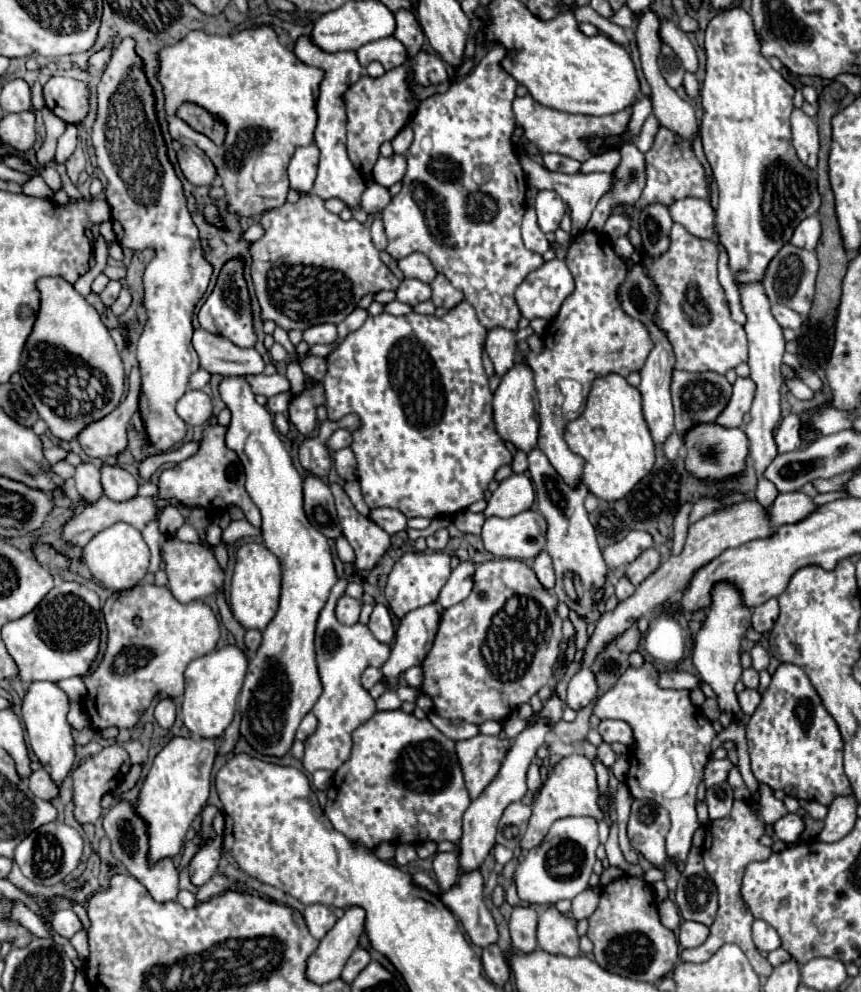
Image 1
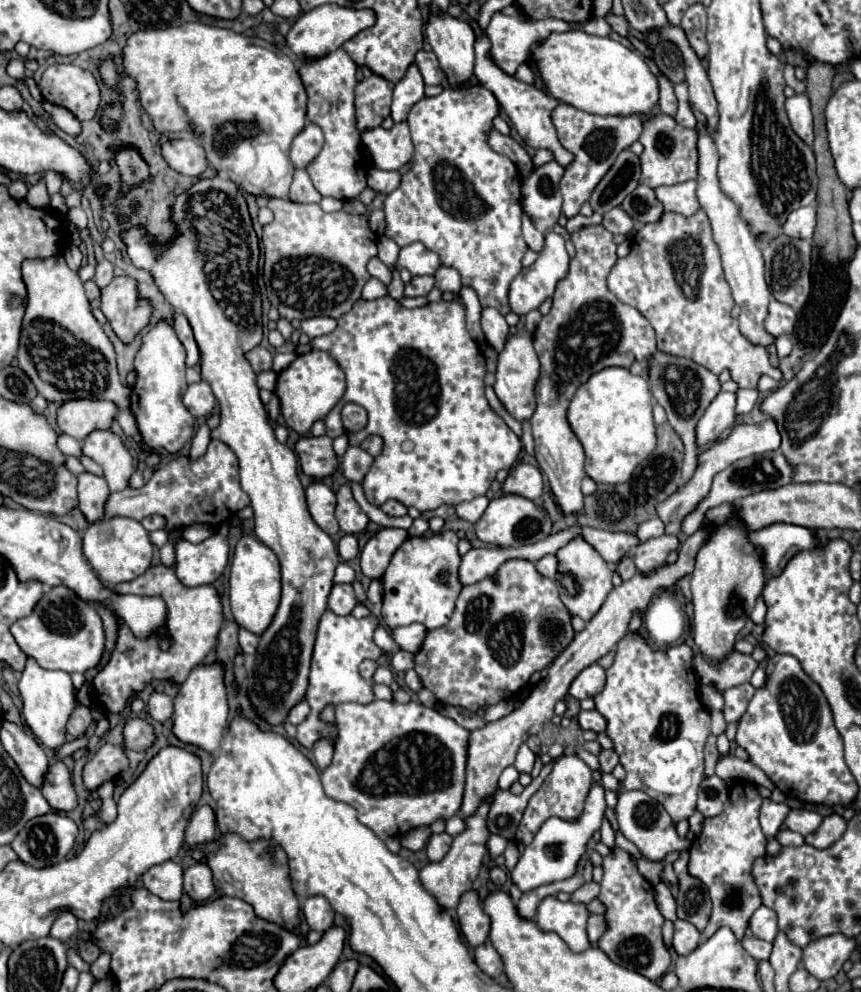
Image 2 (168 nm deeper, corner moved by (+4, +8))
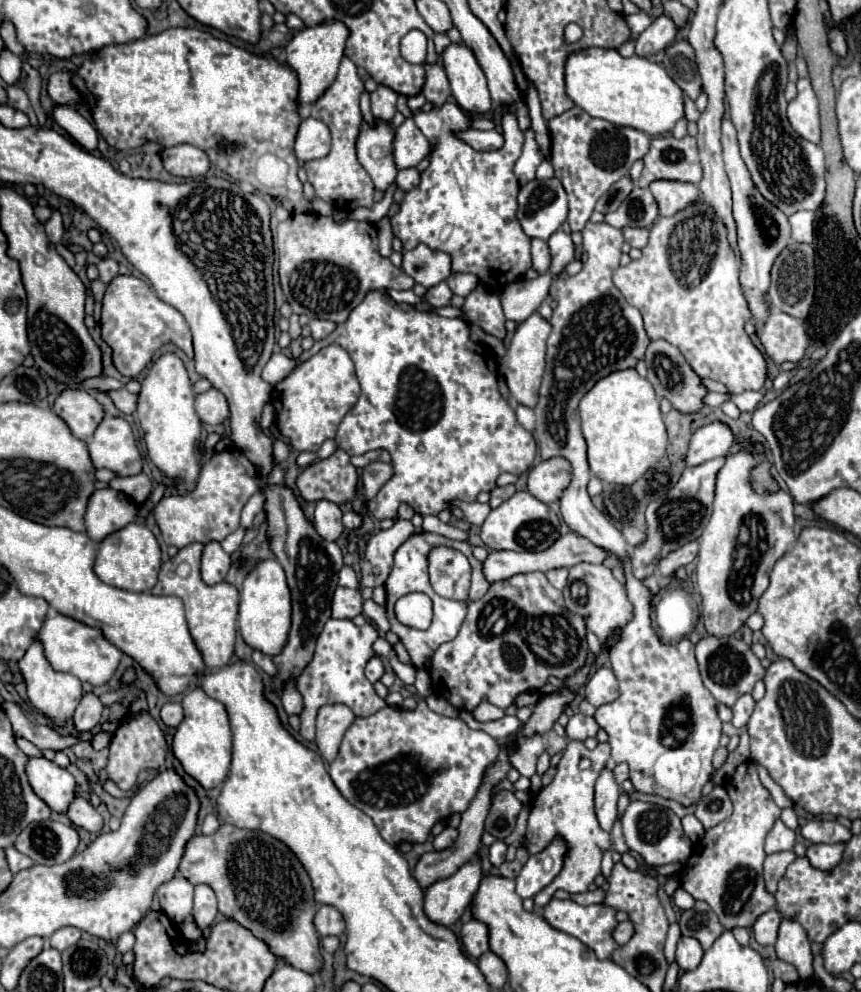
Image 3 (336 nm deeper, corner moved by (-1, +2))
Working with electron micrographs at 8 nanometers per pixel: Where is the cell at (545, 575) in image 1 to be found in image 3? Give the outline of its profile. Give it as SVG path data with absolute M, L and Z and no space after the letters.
M566 568L550 570L550 572L546 572L546 578L548 578L548 582L550 582L552 586L556 586L558 590L562 590L564 584L566 584L566 578L568 578L568 570L566 570Z

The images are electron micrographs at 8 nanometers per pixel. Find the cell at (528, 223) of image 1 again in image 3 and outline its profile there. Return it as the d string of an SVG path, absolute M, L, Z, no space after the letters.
M532 238L532 266L536 272L544 274L550 266L550 252L548 252L548 244L540 238Z

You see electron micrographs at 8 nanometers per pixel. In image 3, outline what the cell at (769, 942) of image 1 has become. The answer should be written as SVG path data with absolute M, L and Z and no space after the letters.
M774 908L768 910L766 914L762 914L762 916L756 920L756 924L752 926L754 938L758 940L758 944L762 944L762 946L772 946L772 944L776 942L776 936L778 936L778 926L780 926L780 922L782 922L782 918L780 918L780 914L778 914Z

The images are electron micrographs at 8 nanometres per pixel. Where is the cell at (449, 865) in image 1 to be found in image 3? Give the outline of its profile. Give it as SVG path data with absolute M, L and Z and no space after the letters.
M444 828L444 830L434 838L434 850L446 850L446 848L450 848L450 846L454 844L456 836L458 836L458 830L454 830L454 828Z

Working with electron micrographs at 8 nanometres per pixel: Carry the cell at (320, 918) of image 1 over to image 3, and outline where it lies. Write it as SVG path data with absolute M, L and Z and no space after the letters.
M322 904L322 906L318 906L314 926L322 938L324 936L340 936L344 932L344 918L334 906Z

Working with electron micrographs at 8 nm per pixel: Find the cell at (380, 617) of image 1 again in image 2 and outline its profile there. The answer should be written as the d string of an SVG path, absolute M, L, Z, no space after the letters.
M379 626L379 628L375 630L375 644L377 644L383 652L387 652L387 654L399 652L399 646L397 646L395 640L389 636L389 630L383 628L383 626Z

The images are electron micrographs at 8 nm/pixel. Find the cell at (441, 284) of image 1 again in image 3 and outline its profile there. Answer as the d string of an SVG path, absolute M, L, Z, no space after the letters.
M450 274L446 278L446 284L450 286L450 290L462 298L466 298L478 284L478 278L474 274Z

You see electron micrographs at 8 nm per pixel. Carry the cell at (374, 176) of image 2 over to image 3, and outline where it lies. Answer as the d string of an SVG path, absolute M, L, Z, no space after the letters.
M406 168L406 170L400 170L394 184L398 186L398 190L402 192L408 192L412 188L416 188L416 182L420 180L420 174L416 172L416 168Z

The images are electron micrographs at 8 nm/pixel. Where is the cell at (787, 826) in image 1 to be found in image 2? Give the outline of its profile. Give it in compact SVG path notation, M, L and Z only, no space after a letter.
M791 810L785 820L785 826L793 832L799 832L801 836L807 836L815 832L815 828L819 828L821 822L823 822L823 816L813 810Z

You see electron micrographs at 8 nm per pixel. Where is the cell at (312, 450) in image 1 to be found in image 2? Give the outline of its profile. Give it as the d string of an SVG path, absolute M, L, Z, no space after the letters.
M315 436L299 438L295 452L299 456L303 474L307 474L315 480L323 480L337 470L339 460L335 458L335 452L327 450L325 446L329 448L329 442L319 442L319 438L315 438Z

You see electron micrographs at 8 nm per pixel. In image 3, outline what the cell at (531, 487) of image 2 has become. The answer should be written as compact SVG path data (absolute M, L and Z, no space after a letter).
M550 458L530 468L528 472L528 492L544 504L550 504L560 498L562 490L570 482L570 466L564 458Z

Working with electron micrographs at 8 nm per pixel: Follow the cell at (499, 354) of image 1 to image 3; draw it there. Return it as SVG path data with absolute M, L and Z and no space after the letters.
M486 286L474 288L464 300L464 306L460 310L472 324L478 324L484 332L504 340L506 316L502 312L500 298L494 290L488 290Z

